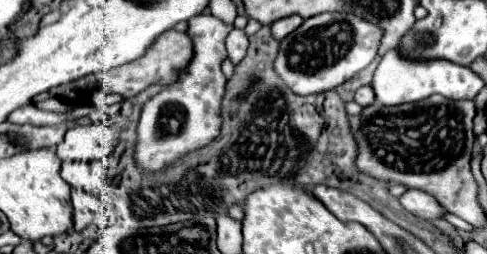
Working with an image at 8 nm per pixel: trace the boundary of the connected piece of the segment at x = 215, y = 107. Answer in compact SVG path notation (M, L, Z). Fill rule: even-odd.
M194 16L188 20L188 36L194 44L194 56L190 64L178 74L176 82L160 90L152 96L140 114L140 122L136 126L136 140L134 140L134 162L144 172L160 172L172 164L176 164L182 156L200 150L202 146L210 144L212 138L218 138L222 128L222 94L226 86L226 78L222 74L222 62L226 60L226 46L224 40L232 26L224 24L214 16ZM170 104L178 104L180 110L180 128L176 134L168 134L162 128L162 114Z

